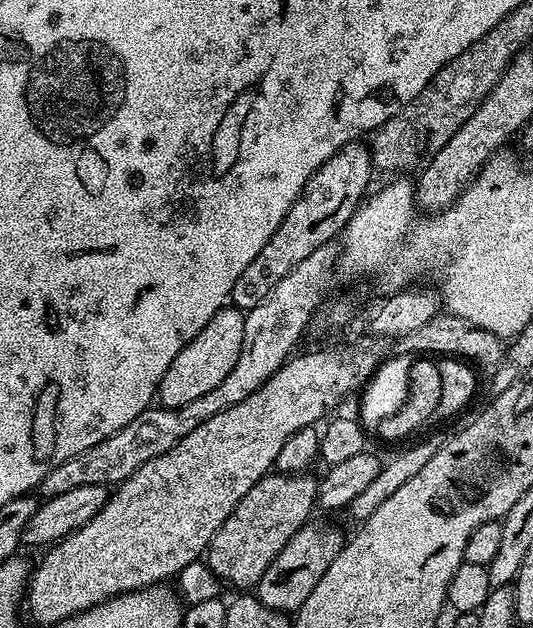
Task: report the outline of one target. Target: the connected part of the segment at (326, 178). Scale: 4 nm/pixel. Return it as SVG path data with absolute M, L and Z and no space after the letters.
M367 142L347 143L338 149L334 157L330 157L316 170L314 177L306 181L302 193L286 213L282 225L278 225L274 237L270 237L270 241L262 245L262 253L258 253L258 257L246 265L246 270L242 272L242 277L238 277L232 290L231 306L239 307L246 313L254 309L254 305L262 305L262 301L270 297L270 289L274 289L274 285L278 285L278 281L282 281L282 277L294 269L294 265L306 261L306 257L310 257L318 245L333 242L369 194L368 182L372 175L372 153Z

